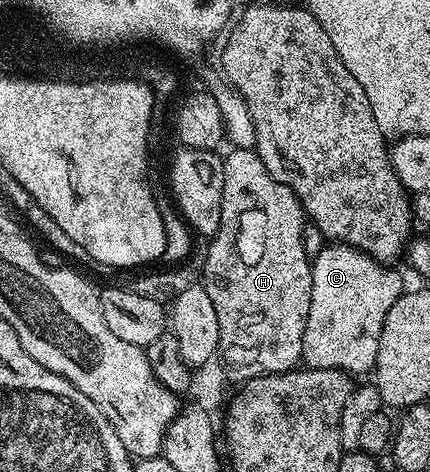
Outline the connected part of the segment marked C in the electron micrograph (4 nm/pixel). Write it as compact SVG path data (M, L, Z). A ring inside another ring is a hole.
M328 243L312 261L312 294L306 331L302 335L302 361L309 369L340 369L346 374L371 374L376 367L379 336L395 301L406 292L406 285L396 267L385 267L368 253L343 243Z

